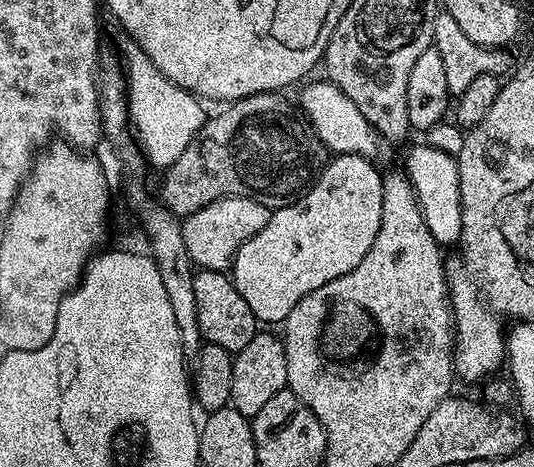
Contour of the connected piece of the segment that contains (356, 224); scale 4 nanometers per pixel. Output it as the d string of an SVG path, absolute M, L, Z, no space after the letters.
M361 155L329 158L312 186L290 205L275 208L266 225L262 225L262 229L258 229L258 233L238 249L230 268L230 278L238 293L242 293L246 305L250 305L250 313L254 313L261 324L283 324L302 297L314 293L314 289L322 289L326 281L334 281L334 277L350 273L350 269L358 266L362 257L370 253L370 245L374 245L374 237L378 237L378 225L382 225L384 175L376 165Z

